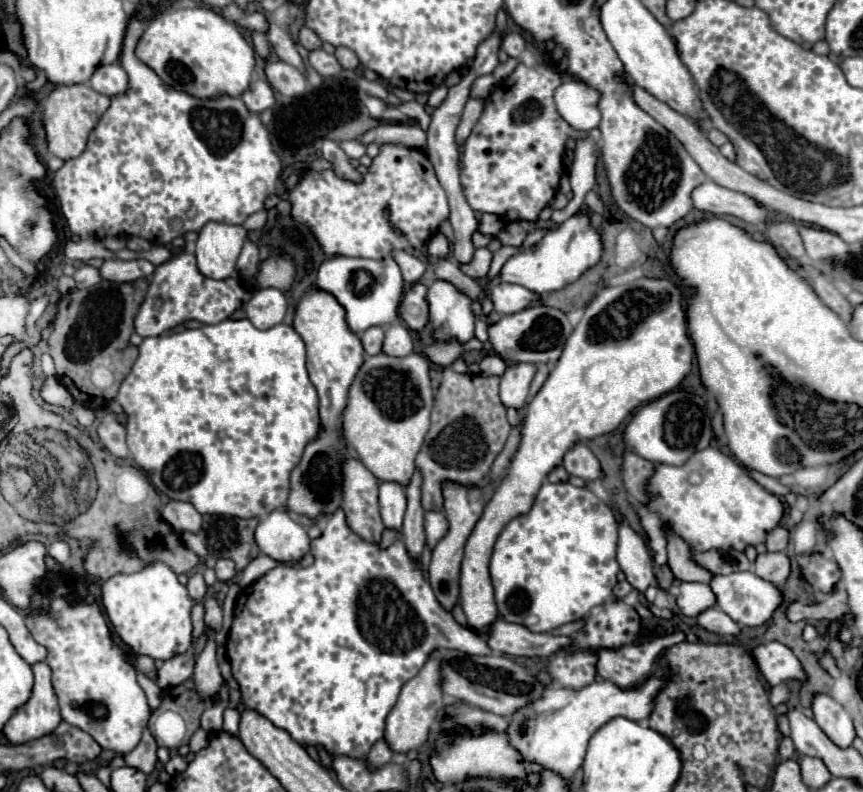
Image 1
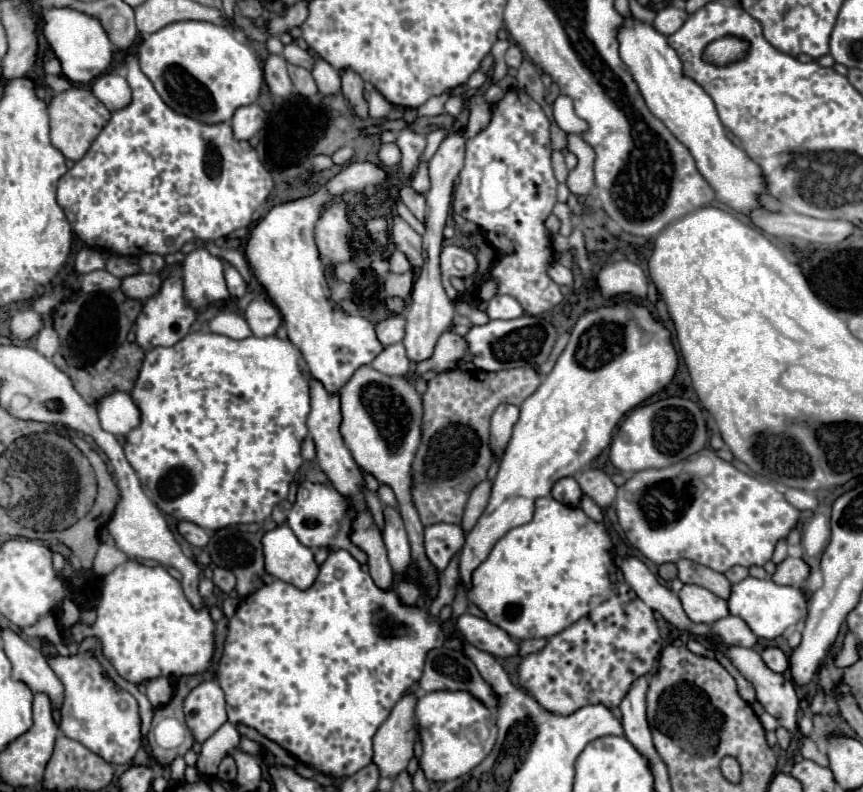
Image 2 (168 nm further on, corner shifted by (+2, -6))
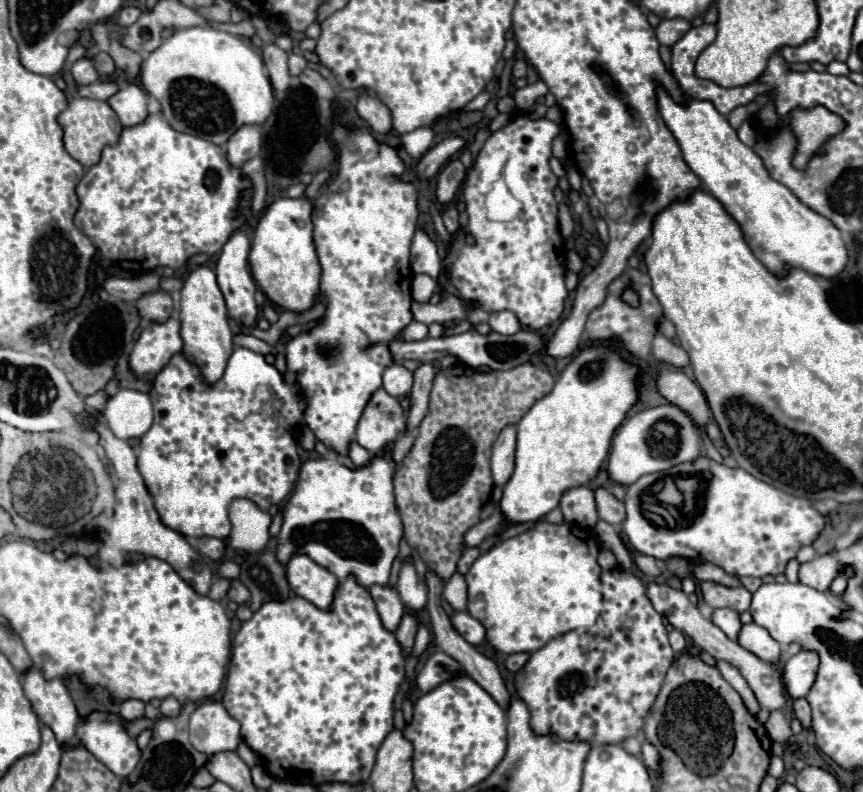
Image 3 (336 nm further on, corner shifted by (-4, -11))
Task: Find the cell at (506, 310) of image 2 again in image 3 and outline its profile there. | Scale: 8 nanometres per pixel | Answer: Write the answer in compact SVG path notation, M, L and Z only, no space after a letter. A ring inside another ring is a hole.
M512 311L490 313L488 323L490 323L492 331L502 333L502 335L512 335L512 333L516 333L520 329L520 321L518 321L518 317Z

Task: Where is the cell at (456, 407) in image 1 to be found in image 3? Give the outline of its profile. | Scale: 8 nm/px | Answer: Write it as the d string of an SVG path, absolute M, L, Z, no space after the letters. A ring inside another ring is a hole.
M454 363L452 367L436 373L430 393L430 409L418 427L416 443L410 455L394 473L394 497L408 545L416 547L426 565L444 581L448 581L456 571L456 563L462 555L460 543L464 531L480 521L480 509L490 499L494 485L490 475L492 443L508 423L518 423L522 415L532 407L532 403L536 403L536 399L542 399L552 387L554 377L546 369L536 365L524 365L512 371L482 373L464 363Z

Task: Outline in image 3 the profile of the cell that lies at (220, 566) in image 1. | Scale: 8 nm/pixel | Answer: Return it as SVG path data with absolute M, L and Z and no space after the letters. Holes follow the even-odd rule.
M232 579L230 589L228 589L228 597L230 597L234 603L246 603L246 601L250 599L250 591L248 591L238 579Z

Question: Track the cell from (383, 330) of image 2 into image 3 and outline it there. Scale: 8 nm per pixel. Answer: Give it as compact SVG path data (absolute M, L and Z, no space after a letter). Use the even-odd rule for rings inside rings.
M416 321L408 323L408 325L404 327L404 331L400 333L400 337L402 337L404 341L420 341L420 339L424 339L426 335L428 335L428 327L422 325L422 323L416 323Z

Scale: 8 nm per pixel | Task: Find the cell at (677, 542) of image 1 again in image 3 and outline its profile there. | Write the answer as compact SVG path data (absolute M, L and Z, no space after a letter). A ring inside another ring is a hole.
M700 581L700 591L704 601L712 607L712 609L720 609L720 607L728 607L734 609L738 613L746 611L750 607L750 591L746 591L744 587L726 587L720 583L712 583L712 581Z

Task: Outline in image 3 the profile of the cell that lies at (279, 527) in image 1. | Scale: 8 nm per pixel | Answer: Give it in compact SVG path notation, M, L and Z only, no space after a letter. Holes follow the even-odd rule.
M292 555L286 563L286 581L296 595L314 603L318 609L330 609L338 587L336 575L314 563L308 555Z

